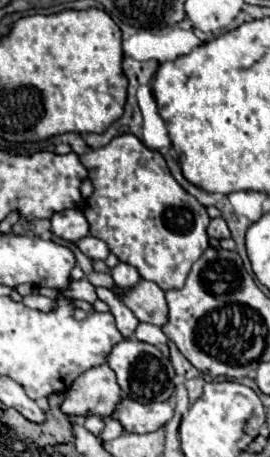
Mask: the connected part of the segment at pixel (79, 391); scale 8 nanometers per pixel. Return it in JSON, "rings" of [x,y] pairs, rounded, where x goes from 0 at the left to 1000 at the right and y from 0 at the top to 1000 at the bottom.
{"rings":[[[381,796],[307,814],[263,849],[241,858],[226,897],[263,910],[381,910],[404,915],[448,875],[448,849],[426,832],[426,814]]]}

